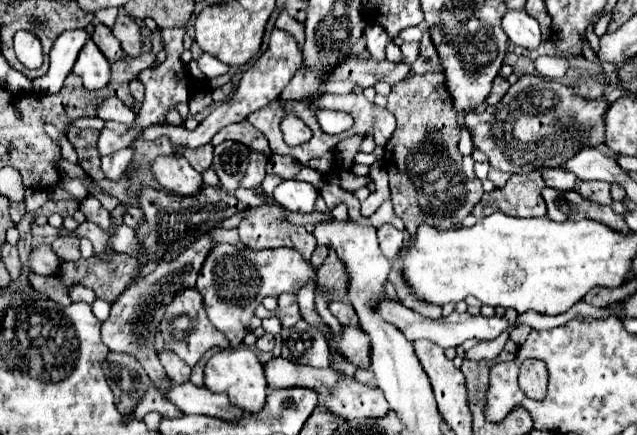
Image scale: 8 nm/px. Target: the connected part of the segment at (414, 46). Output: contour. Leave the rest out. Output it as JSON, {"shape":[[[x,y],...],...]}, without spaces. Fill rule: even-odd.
{"shape":[[[420,41],[404,43],[400,49],[402,49],[402,55],[404,55],[404,63],[412,65],[418,59],[418,53],[420,53]]]}

